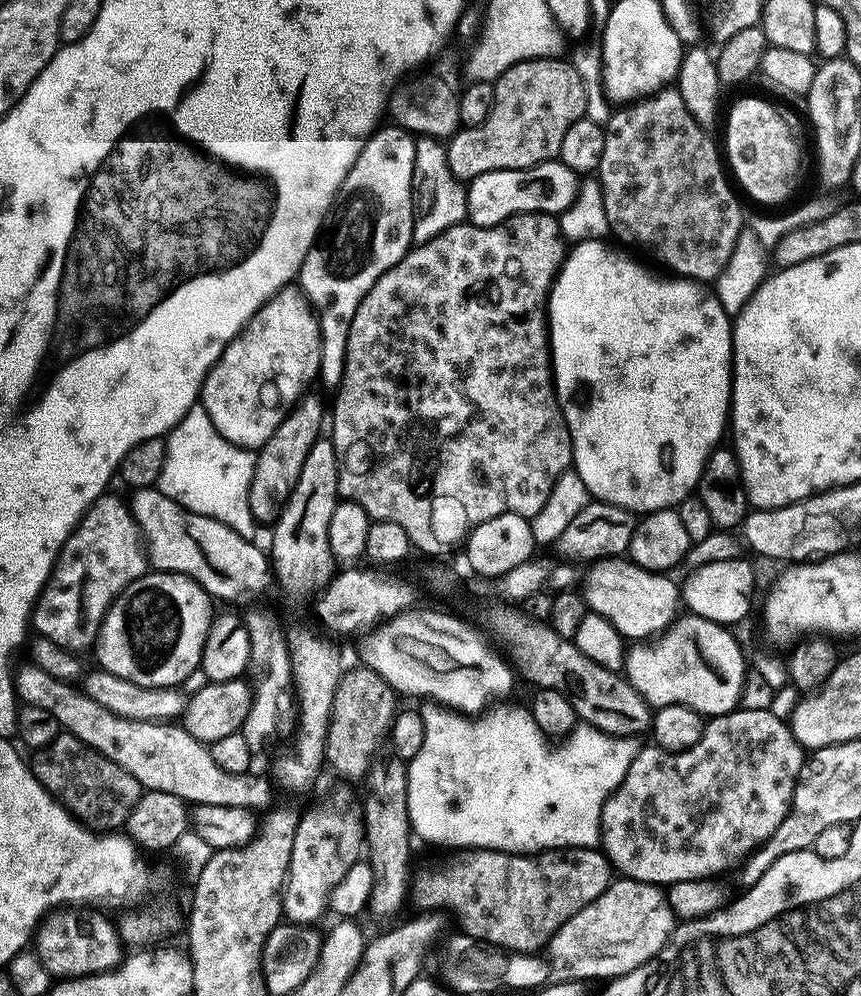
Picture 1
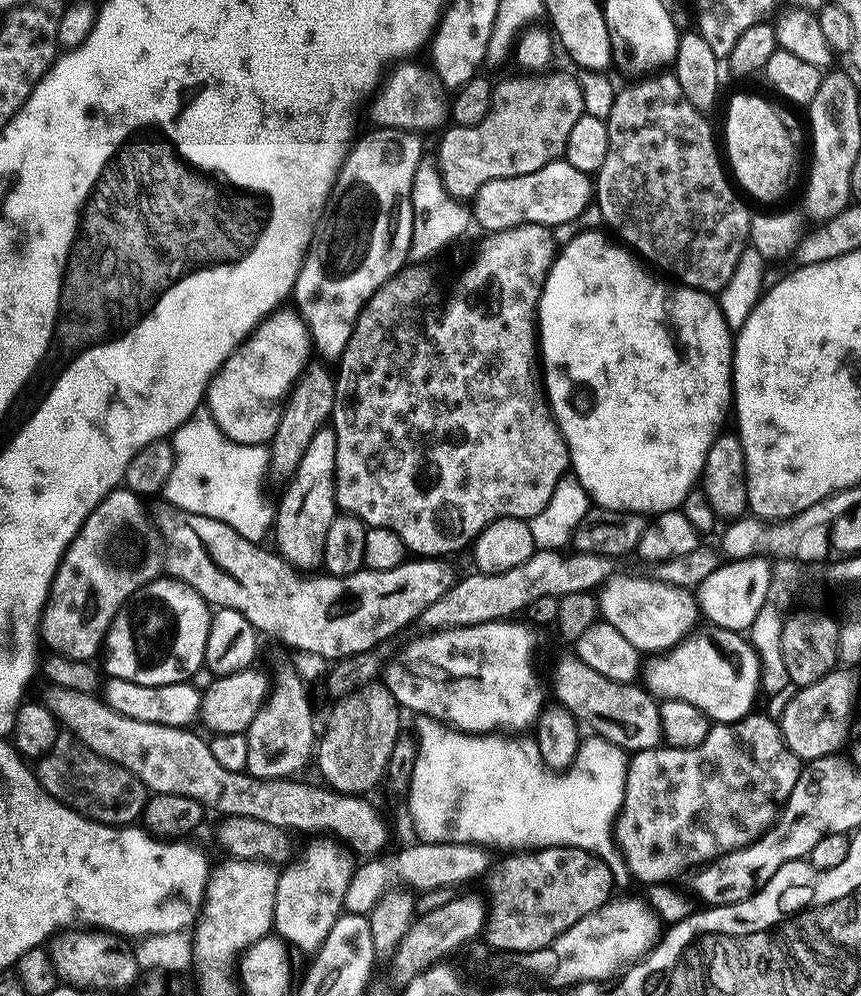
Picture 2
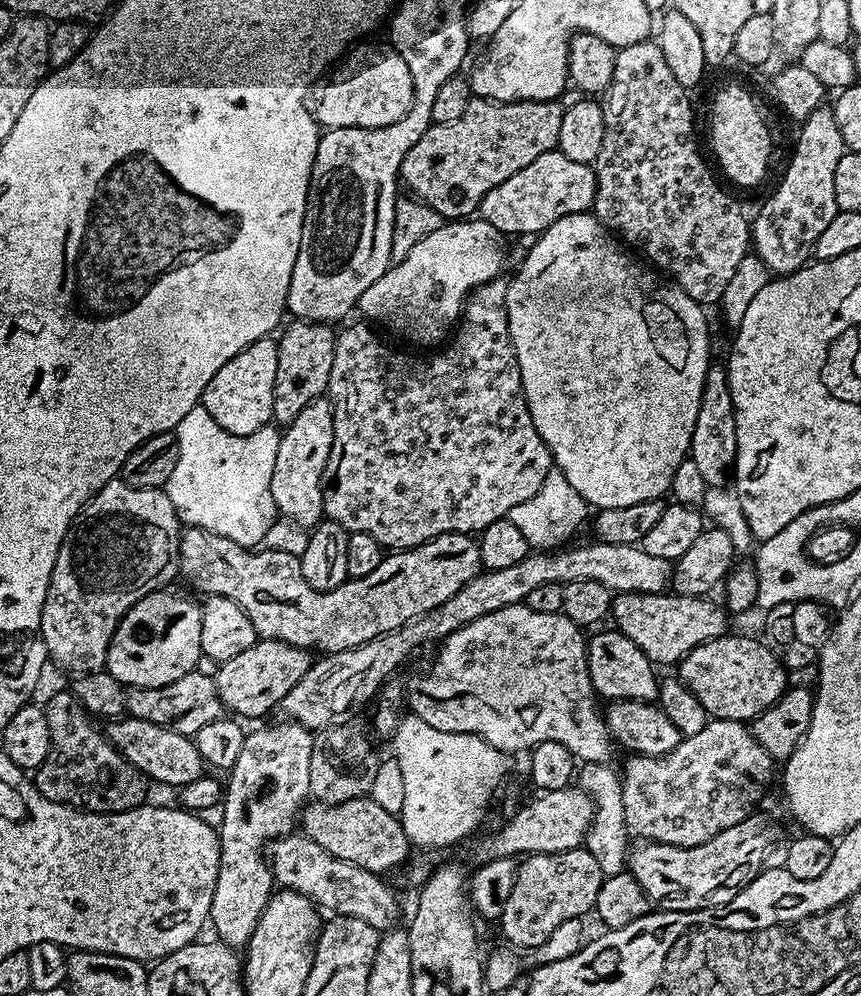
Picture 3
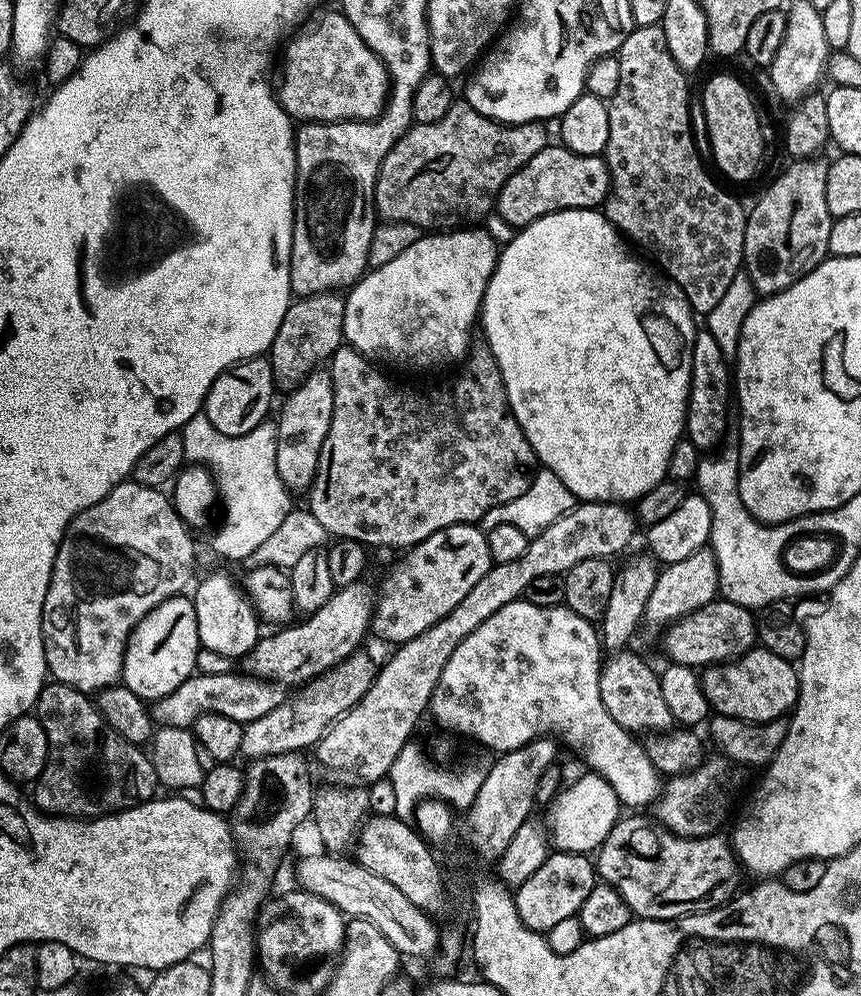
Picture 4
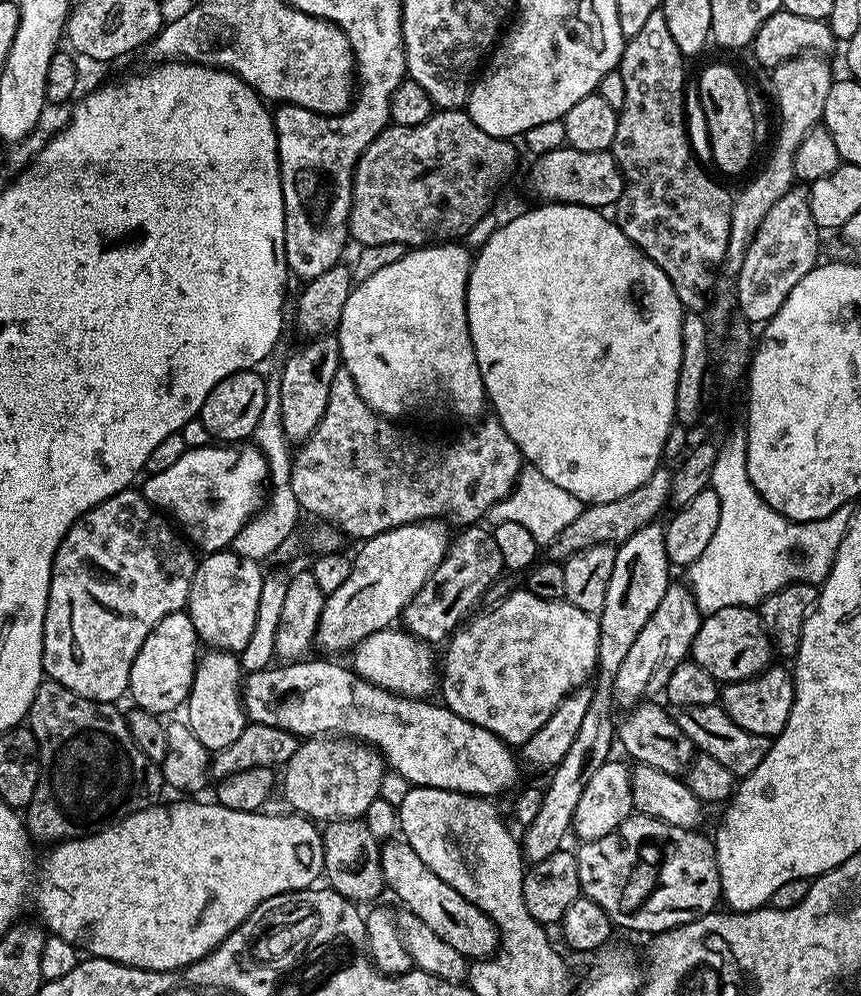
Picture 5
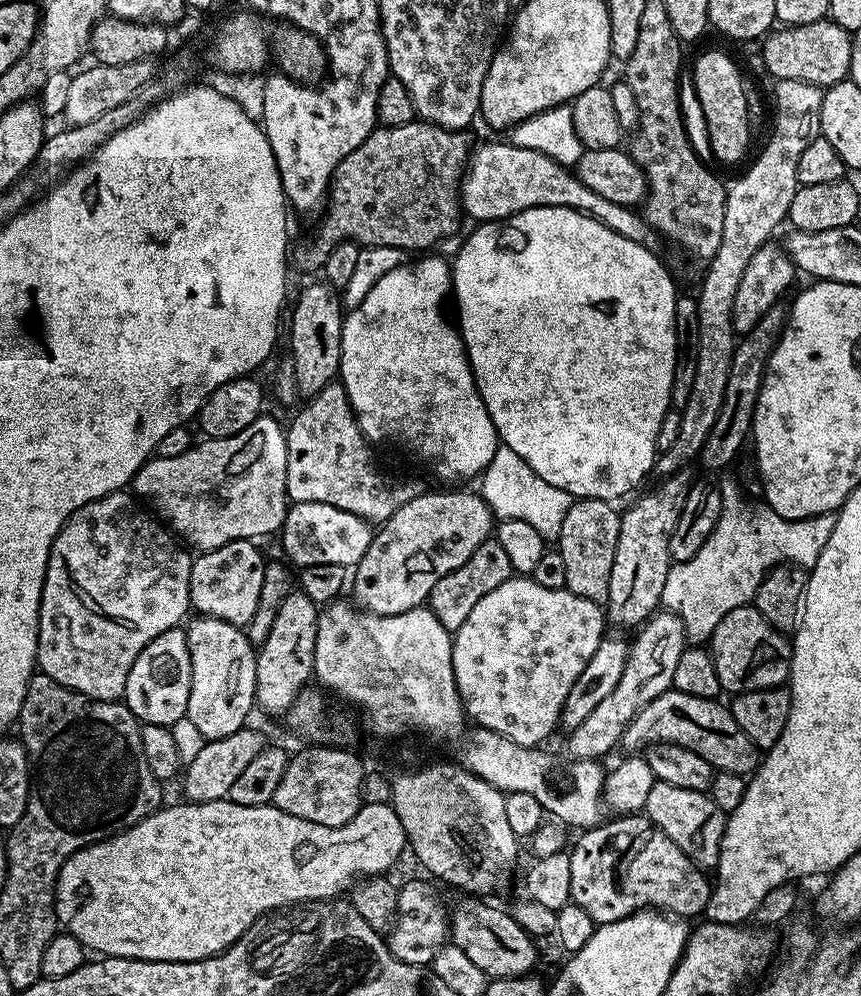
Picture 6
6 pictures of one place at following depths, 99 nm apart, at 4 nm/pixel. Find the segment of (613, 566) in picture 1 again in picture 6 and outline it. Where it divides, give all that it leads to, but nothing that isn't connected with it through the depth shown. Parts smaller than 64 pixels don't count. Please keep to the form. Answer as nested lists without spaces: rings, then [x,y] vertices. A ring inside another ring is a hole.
[[[755,606],[730,610],[710,637],[712,661],[718,670],[718,682],[725,693],[739,694],[787,685],[792,671],[792,645],[785,633],[778,631]]]

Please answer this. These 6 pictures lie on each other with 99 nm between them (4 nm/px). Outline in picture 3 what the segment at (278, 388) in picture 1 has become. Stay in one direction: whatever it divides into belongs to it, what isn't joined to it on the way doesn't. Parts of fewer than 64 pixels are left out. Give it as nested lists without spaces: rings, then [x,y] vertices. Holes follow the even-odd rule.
[[[275,339],[256,340],[244,351],[234,354],[206,386],[202,397],[204,409],[230,434],[249,436],[273,419],[274,386],[278,378],[279,343]]]

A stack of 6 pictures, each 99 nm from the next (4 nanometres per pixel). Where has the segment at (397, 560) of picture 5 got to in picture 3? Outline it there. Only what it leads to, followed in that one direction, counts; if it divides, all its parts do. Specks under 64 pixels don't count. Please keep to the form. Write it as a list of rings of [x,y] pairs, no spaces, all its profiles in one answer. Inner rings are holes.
[[[257,639],[256,643],[242,650],[242,654],[223,661],[217,667],[220,669],[214,672],[221,705],[240,718],[264,716],[271,708],[275,709],[298,682],[302,682],[302,674],[310,670],[313,662],[313,653],[307,648],[295,648],[277,640]]]

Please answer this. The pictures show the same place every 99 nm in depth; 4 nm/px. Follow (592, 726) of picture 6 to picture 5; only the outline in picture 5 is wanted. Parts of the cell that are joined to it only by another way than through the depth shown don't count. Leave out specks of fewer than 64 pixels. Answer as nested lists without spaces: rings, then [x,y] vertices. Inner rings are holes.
[[[669,583],[666,594],[662,594],[662,602],[658,602],[658,610],[650,614],[650,622],[642,626],[642,634],[630,646],[626,658],[622,662],[622,670],[616,675],[614,696],[624,706],[634,706],[645,699],[647,692],[663,690],[670,674],[674,674],[674,666],[689,659],[692,639],[698,634],[702,613],[696,605],[695,598],[687,583]]]

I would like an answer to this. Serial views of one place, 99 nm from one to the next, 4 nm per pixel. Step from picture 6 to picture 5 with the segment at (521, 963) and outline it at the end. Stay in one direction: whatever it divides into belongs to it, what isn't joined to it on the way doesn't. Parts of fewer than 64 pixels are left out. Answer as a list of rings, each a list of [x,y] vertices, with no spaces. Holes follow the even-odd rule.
[[[389,839],[381,847],[380,865],[384,871],[385,885],[404,903],[403,907],[422,918],[422,922],[426,922],[426,926],[430,926],[430,930],[434,930],[442,942],[450,942],[458,954],[478,961],[491,957],[500,947],[500,930],[496,923],[478,910],[474,902],[462,898],[462,894],[458,894],[450,882],[442,882],[442,878],[438,878],[438,874],[434,874],[434,870],[430,870],[422,858],[418,858],[407,840]]]

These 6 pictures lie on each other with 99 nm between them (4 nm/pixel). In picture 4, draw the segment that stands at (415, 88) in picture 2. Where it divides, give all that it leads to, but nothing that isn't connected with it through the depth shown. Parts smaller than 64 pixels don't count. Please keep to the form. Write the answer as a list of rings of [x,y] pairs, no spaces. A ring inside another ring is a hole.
[[[333,10],[319,16],[283,45],[280,88],[278,84],[280,105],[296,122],[335,124],[338,120],[375,120],[388,103],[390,81],[386,66],[362,42],[358,30],[350,26],[343,12]]]

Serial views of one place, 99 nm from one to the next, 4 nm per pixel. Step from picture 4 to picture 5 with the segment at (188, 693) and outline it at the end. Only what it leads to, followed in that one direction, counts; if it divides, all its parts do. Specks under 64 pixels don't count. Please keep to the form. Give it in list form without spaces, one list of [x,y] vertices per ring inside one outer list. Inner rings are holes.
[[[301,658],[285,663],[284,668],[260,668],[243,677],[244,710],[254,724],[265,724],[293,732],[298,738],[325,734],[343,734],[354,740],[375,746],[389,769],[402,774],[409,785],[418,788],[441,788],[451,792],[465,792],[468,796],[496,798],[516,780],[521,765],[518,756],[490,730],[454,714],[443,703],[431,704],[428,698],[397,696],[384,688],[363,680],[351,667],[335,664],[335,659],[312,660]]]

